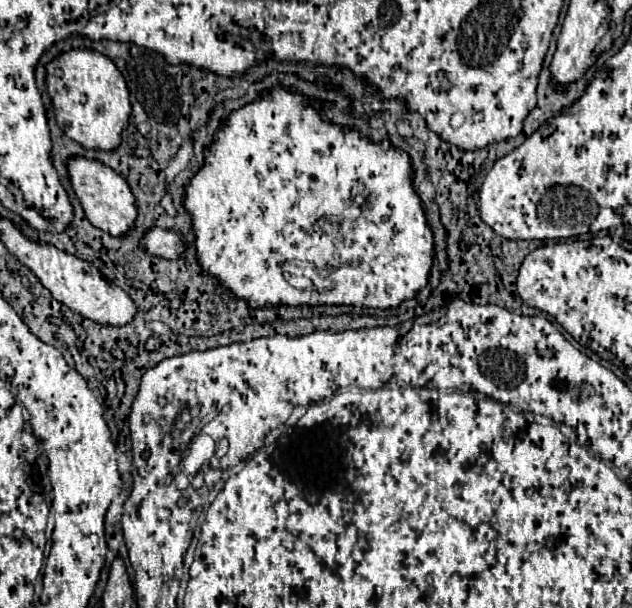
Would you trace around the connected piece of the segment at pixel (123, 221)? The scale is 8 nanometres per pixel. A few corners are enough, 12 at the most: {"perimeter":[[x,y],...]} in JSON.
{"perimeter":[[68,160],[70,182],[96,228],[122,236],[138,218],[120,174]]}

